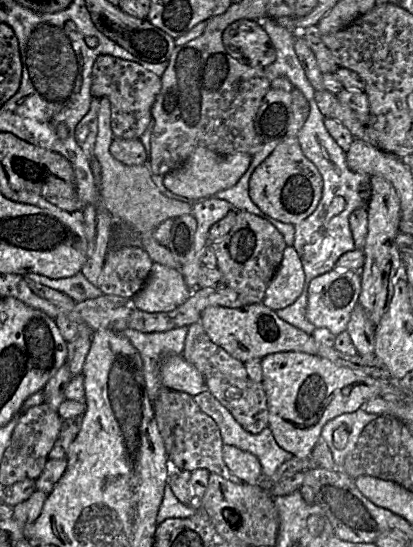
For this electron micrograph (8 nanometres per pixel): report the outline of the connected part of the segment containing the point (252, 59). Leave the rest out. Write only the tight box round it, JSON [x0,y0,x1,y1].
[222,19,276,67]

